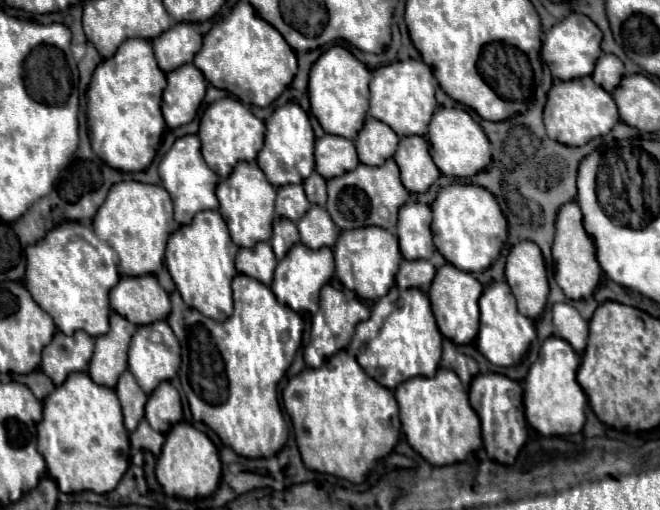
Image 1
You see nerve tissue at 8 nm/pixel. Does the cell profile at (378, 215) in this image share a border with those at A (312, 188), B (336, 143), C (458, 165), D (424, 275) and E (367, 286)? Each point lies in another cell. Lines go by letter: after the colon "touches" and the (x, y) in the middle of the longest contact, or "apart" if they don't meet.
A: touches (326, 193)
B: touches (343, 174)
C: apart
D: apart
E: touches (369, 226)

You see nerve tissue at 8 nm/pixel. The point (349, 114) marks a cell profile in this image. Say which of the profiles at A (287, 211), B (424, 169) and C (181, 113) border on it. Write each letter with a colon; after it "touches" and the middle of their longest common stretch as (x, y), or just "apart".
A: apart
B: apart
C: apart

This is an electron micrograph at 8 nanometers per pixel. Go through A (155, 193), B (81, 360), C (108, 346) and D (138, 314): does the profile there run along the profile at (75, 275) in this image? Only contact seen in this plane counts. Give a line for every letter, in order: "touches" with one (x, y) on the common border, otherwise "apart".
A: touches (109, 246)
B: touches (75, 331)
C: touches (108, 326)
D: touches (109, 293)

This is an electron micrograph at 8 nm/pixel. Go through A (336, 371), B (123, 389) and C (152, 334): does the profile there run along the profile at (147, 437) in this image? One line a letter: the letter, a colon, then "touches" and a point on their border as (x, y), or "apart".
A: apart
B: touches (137, 425)
C: apart

